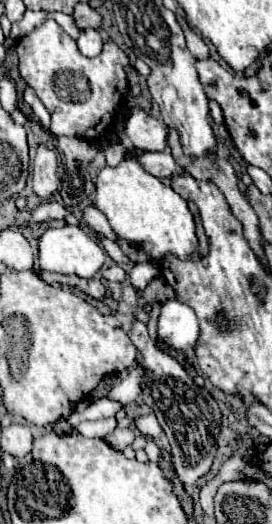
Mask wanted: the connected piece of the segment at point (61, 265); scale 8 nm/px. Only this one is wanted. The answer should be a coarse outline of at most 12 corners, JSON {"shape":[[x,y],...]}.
{"shape":[[81,226],[47,228],[39,266],[93,278],[107,254]]}

